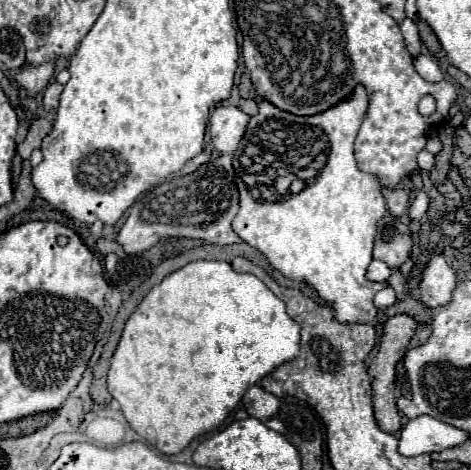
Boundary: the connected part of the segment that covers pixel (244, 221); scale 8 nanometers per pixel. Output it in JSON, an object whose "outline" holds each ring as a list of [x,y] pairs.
{"outline":[[[358,86],[356,92],[346,102],[340,102],[334,108],[330,108],[322,114],[316,114],[316,116],[294,116],[294,114],[288,114],[288,112],[272,106],[270,102],[262,102],[260,112],[250,118],[246,134],[240,140],[240,146],[234,152],[234,172],[236,172],[236,186],[238,186],[238,192],[240,192],[240,210],[238,210],[236,218],[232,220],[232,230],[246,244],[254,246],[260,254],[264,254],[268,258],[270,266],[276,268],[280,274],[284,274],[286,278],[292,278],[292,280],[306,282],[324,302],[330,304],[330,308],[334,310],[334,318],[340,324],[368,324],[368,326],[376,328],[380,322],[376,318],[378,308],[374,306],[372,300],[374,300],[374,294],[388,284],[370,282],[366,278],[366,268],[372,262],[372,242],[374,242],[374,236],[376,236],[376,222],[386,214],[386,202],[384,202],[384,196],[380,192],[378,180],[372,174],[366,174],[366,172],[358,170],[358,166],[354,162],[354,150],[352,150],[354,138],[356,138],[358,128],[360,128],[360,124],[364,120],[364,114],[366,114],[366,108],[368,108],[368,98],[366,98],[366,92],[364,92],[362,86]]]}

